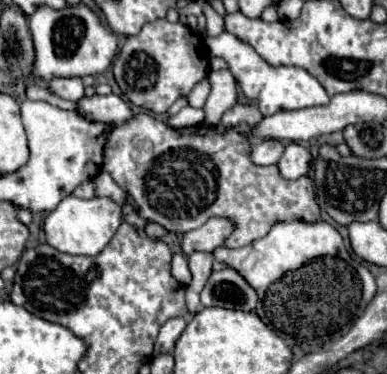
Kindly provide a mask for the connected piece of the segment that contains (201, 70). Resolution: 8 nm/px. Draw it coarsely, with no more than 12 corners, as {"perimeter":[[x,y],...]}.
{"perimeter":[[157,19],[125,39],[125,99],[165,113],[209,75],[189,27]]}

